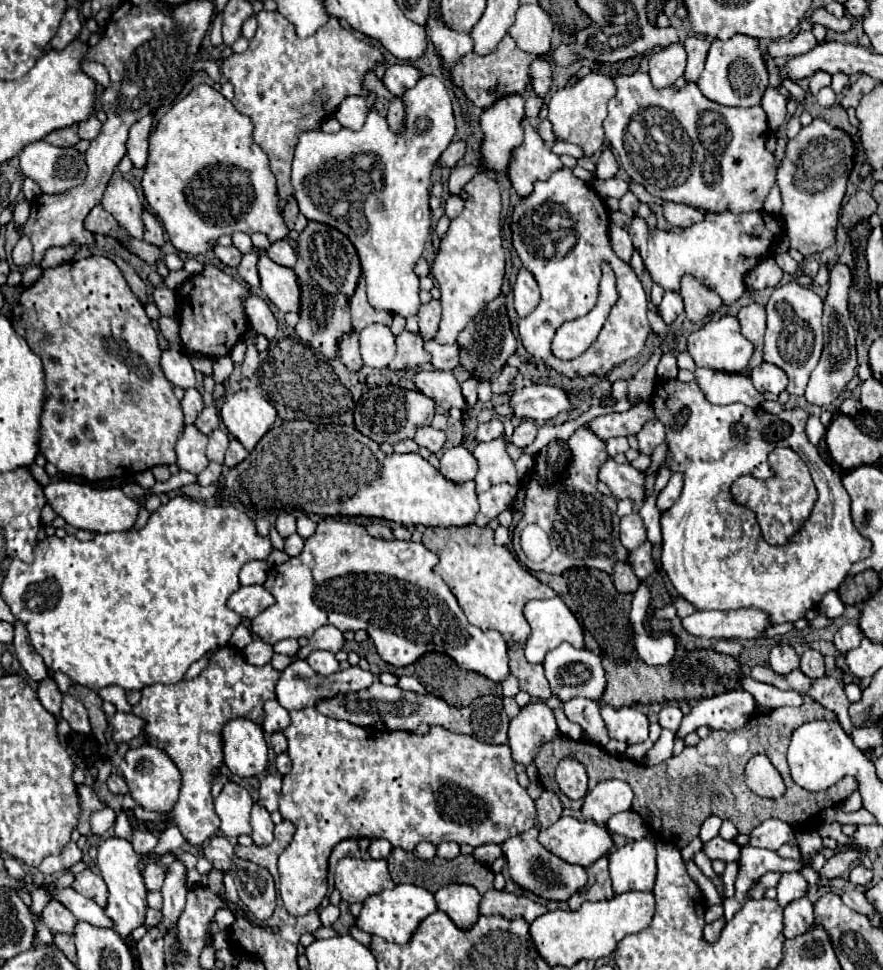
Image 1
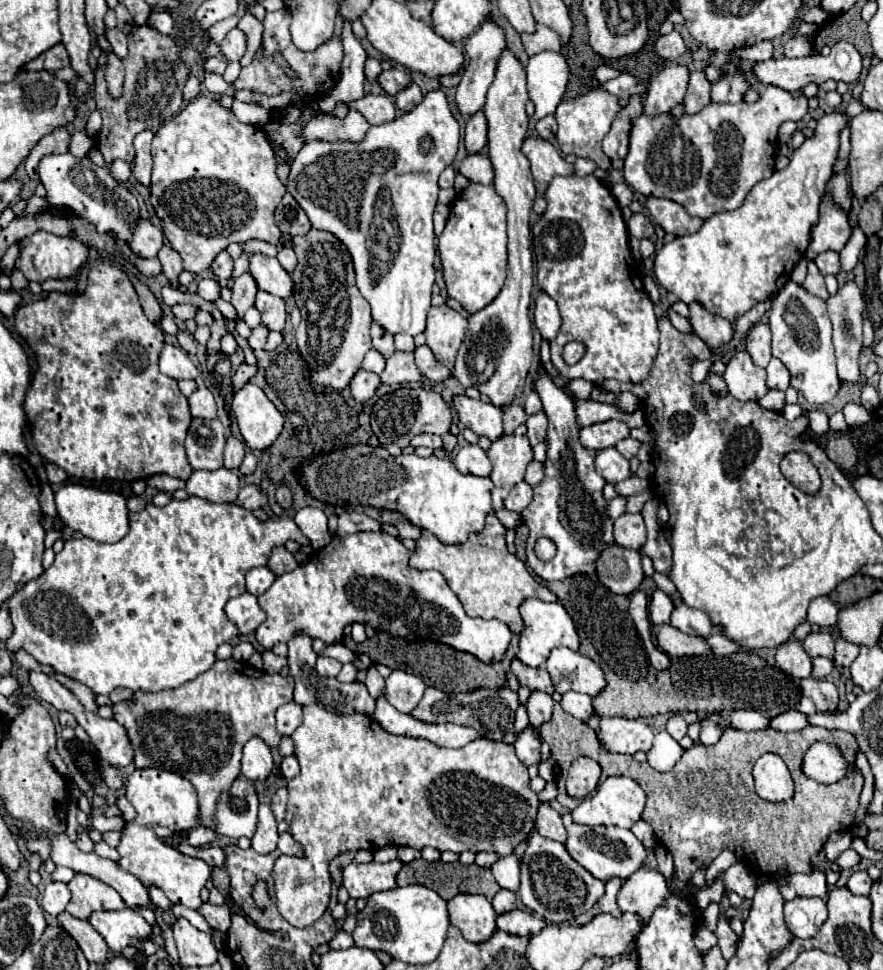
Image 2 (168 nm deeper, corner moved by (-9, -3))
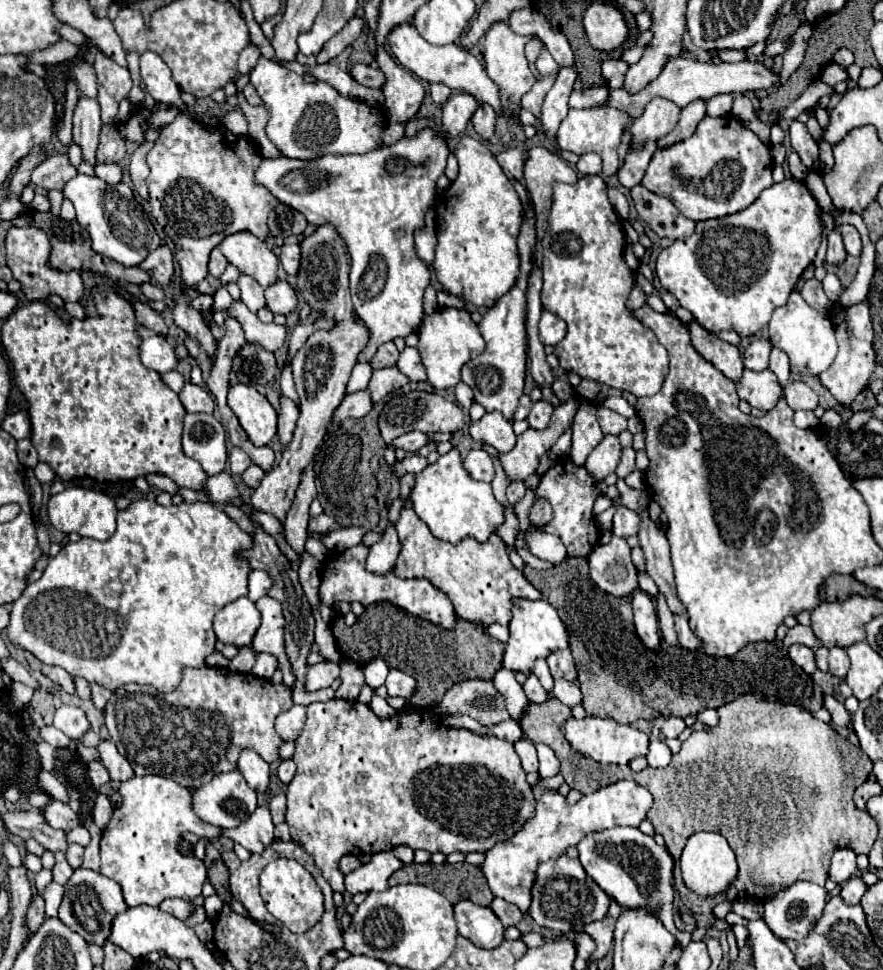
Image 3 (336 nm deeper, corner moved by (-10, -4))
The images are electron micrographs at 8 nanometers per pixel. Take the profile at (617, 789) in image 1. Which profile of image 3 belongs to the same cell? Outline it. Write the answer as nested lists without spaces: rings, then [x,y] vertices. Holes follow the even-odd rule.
[[[619,780],[605,788],[599,788],[583,796],[577,804],[567,806],[559,792],[547,790],[537,802],[535,816],[509,840],[497,842],[489,852],[485,852],[485,862],[481,870],[489,882],[493,896],[519,906],[525,914],[531,904],[531,884],[535,880],[535,868],[539,862],[561,856],[569,846],[575,846],[583,836],[615,826],[639,826],[649,808],[653,806],[649,790],[639,786],[635,780]]]

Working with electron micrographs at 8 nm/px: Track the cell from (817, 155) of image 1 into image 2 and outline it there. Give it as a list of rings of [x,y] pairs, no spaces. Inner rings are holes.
[[[822,201],[820,221],[812,227],[811,240],[804,258],[814,260],[820,253],[832,249],[842,251],[850,239],[852,227],[846,219],[846,213],[838,209],[832,201]]]

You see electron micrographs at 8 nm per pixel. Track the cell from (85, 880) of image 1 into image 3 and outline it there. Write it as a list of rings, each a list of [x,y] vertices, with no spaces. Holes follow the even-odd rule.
[[[77,868],[69,878],[69,882],[65,884],[65,896],[59,908],[59,920],[63,920],[73,932],[83,936],[87,942],[95,942],[103,946],[107,942],[113,918],[125,910],[127,904],[125,898],[121,896],[121,886],[115,880],[97,874],[93,870]]]

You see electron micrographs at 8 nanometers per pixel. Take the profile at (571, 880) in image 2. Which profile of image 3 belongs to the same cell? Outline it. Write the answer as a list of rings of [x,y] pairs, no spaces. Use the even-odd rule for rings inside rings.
[[[561,854],[557,860],[549,860],[537,866],[537,878],[531,888],[529,916],[543,928],[567,934],[589,922],[601,920],[607,914],[609,902],[609,896],[605,896],[605,892],[593,880],[589,880],[581,862]]]

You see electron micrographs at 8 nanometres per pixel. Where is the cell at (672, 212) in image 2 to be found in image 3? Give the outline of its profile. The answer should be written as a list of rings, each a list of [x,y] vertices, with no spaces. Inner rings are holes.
[[[637,184],[631,188],[631,200],[637,208],[637,214],[659,238],[667,236],[671,240],[677,240],[693,234],[695,222],[687,216],[681,216],[681,212],[677,212],[675,204],[669,198],[661,198]]]

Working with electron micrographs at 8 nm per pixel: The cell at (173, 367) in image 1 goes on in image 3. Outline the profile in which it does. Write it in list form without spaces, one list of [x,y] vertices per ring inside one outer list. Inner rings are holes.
[[[149,336],[141,344],[141,362],[159,374],[165,374],[177,368],[179,358],[163,336]]]

